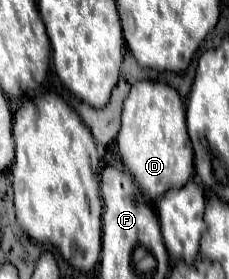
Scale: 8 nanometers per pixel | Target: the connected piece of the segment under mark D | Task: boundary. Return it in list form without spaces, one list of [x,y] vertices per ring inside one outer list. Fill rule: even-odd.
[[[139,81],[131,87],[123,105],[117,153],[149,201],[159,199],[165,189],[185,185],[193,177],[193,147],[185,129],[185,105],[175,87],[157,81]]]

